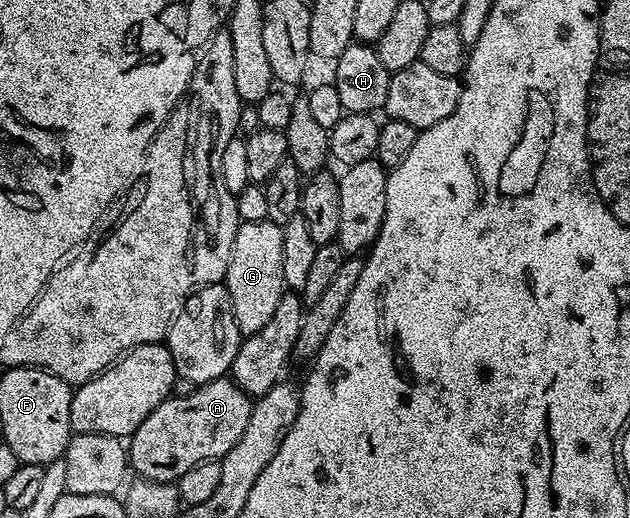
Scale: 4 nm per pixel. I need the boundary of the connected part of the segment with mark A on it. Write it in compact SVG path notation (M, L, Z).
M231 377L201 383L186 397L164 400L130 437L130 463L141 476L164 476L208 459L220 461L237 446L252 415L253 400Z

